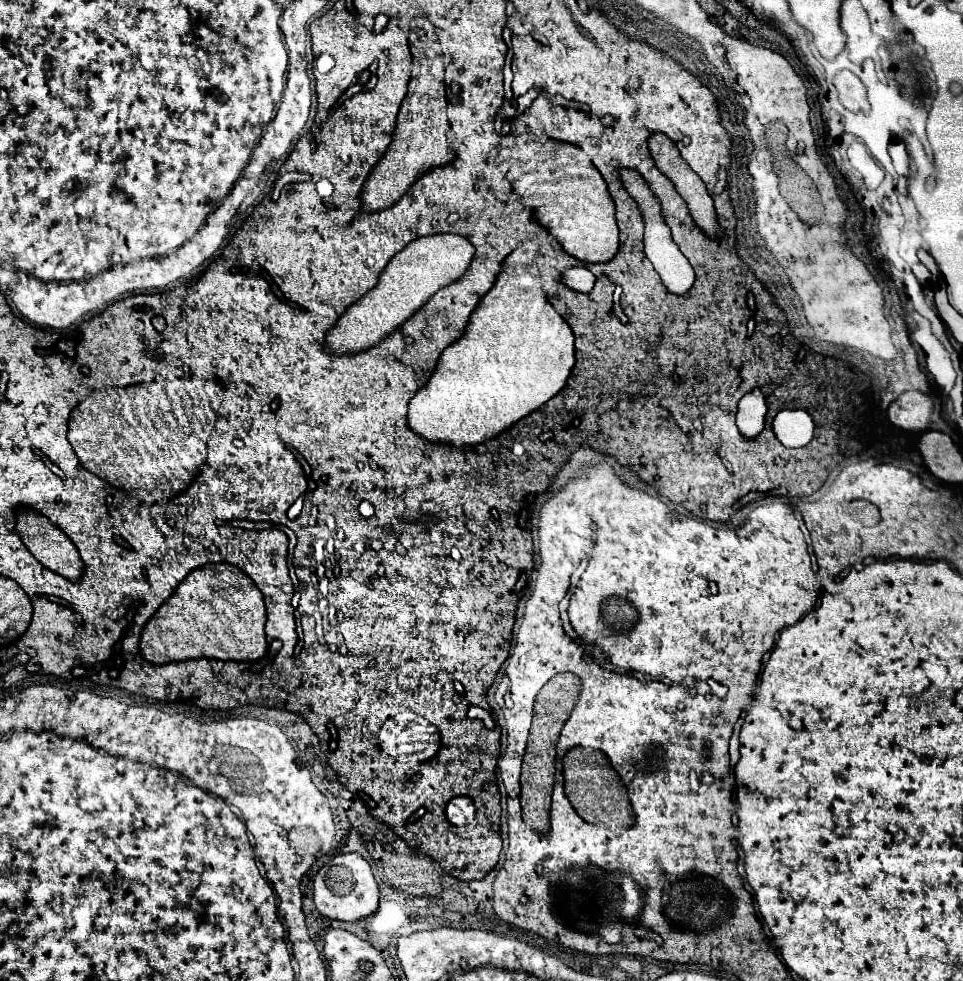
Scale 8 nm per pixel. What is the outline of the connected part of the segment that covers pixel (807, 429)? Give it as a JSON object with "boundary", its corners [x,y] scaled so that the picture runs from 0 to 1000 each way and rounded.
{"boundary":[[[809,419],[803,425],[803,441],[815,456],[836,456],[844,448],[846,431],[838,419]]]}

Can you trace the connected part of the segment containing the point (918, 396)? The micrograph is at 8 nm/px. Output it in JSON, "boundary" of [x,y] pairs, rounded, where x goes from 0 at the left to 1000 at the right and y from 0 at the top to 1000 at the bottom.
{"boundary":[[[940,399],[921,417],[923,429],[940,439],[961,439],[965,433],[969,409],[954,399]]]}

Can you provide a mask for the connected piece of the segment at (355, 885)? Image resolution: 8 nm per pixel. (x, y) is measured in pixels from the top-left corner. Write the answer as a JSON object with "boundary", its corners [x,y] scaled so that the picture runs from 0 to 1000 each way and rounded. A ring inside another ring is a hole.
{"boundary":[[[373,870],[346,874],[333,884],[325,896],[325,918],[335,935],[350,939],[373,939],[385,933],[394,923],[394,904],[385,890],[385,882]]]}

